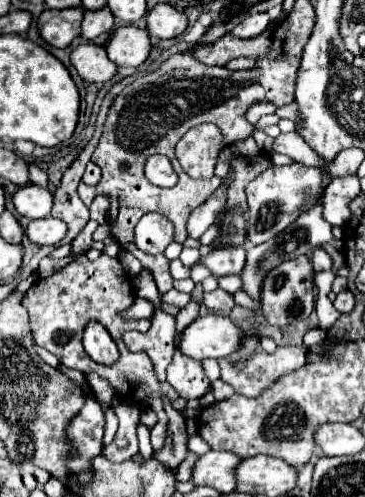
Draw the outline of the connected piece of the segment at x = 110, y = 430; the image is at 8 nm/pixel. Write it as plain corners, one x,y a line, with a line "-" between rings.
98,402
101,408
105,410
105,420
107,420
107,426
105,426
105,436
103,436
103,444
111,444
115,434
117,434
117,418
115,414
111,412
111,405
107,405
103,402

